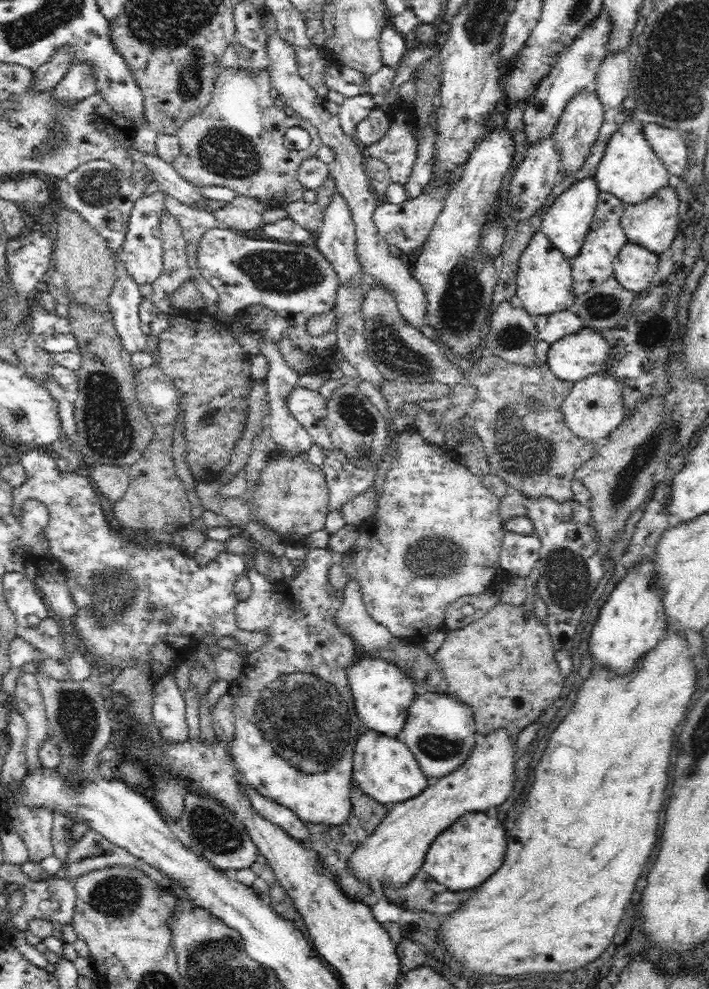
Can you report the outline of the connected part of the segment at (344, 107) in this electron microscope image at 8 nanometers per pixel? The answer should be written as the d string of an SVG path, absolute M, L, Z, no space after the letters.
M368 93L344 98L343 103L338 105L342 129L354 138L357 135L356 126L358 126L358 123L376 108L378 106L374 103L374 98Z

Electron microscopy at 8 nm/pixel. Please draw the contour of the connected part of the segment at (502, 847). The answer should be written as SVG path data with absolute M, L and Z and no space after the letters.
M474 811L462 815L448 830L444 830L428 848L421 866L437 883L444 884L449 890L464 891L476 889L494 874L506 854L506 834L503 822L488 818L485 811Z

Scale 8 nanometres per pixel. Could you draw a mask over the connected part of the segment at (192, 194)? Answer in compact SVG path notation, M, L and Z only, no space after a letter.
M132 150L136 160L146 163L148 172L153 175L154 180L158 181L160 188L182 202L182 204L188 204L188 206L194 206L194 208L202 208L206 204L207 198L204 197L204 193L200 193L200 189L191 182L184 180L173 167L173 163L164 162L157 154L145 154L145 152L139 152Z

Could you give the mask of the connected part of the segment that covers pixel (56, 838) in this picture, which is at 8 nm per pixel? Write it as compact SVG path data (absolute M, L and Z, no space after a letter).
M53 812L53 827L51 830L53 855L60 859L61 864L65 863L65 858L74 848L74 844L84 836L84 832L88 828L89 826L83 822L76 822L69 816Z

